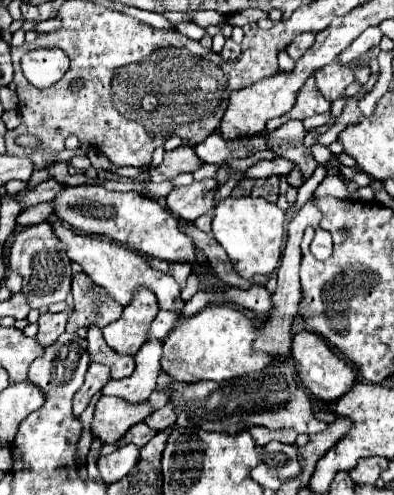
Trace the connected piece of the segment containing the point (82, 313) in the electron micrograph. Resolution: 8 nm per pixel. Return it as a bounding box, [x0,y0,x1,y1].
[67,273,123,333]

